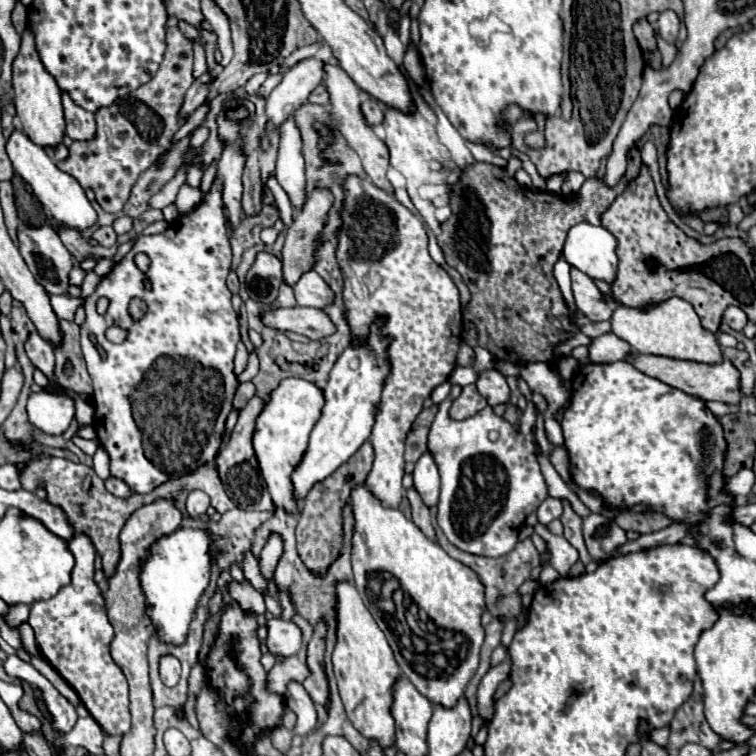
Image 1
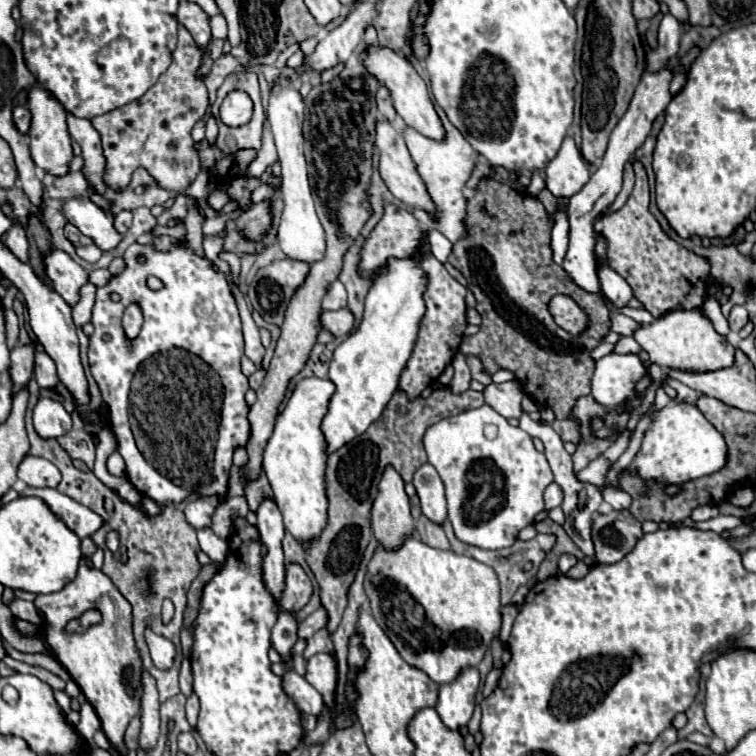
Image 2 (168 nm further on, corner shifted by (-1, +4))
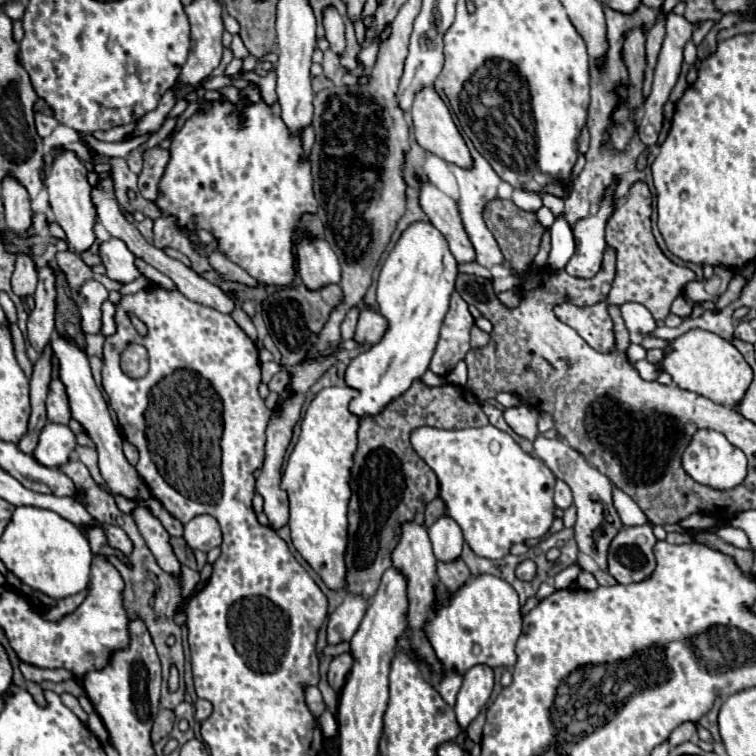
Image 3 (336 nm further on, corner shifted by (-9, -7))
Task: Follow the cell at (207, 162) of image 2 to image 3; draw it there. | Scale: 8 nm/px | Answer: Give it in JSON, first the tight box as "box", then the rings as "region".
{"box":[155,96,317,286],"region":[[[247,96],[235,104],[229,100],[213,100],[209,110],[197,110],[173,134],[169,154],[169,164],[159,180],[159,196],[155,198],[155,206],[161,214],[175,216],[175,224],[181,230],[209,230],[217,240],[217,250],[247,270],[259,284],[291,286],[295,280],[295,228],[305,212],[317,212],[317,200],[313,196],[311,162],[303,158],[301,132],[299,136],[291,136],[291,130],[281,120],[279,104],[269,106],[263,98],[251,102]]]}

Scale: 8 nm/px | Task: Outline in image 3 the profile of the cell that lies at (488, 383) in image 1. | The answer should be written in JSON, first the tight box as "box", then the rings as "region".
{"box":[505,406,539,442],"region":[[[519,406],[519,408],[507,408],[505,410],[505,422],[509,424],[509,428],[517,436],[527,438],[531,442],[535,440],[535,436],[539,436],[537,418],[539,418],[539,412],[529,408],[529,406]]]}

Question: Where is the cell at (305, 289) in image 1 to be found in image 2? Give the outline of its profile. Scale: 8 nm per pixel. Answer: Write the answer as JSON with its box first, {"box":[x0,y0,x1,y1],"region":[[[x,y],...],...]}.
{"box":[323,281,347,309],"region":[[[333,281],[327,287],[327,293],[323,297],[323,309],[341,309],[347,305],[347,291],[339,281]]]}

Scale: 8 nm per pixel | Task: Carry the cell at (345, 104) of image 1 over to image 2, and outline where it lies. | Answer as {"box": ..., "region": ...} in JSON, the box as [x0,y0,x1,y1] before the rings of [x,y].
{"box":[375,121,433,211],"region":[[[377,121],[377,125],[375,125],[375,151],[379,153],[379,175],[385,181],[387,189],[395,195],[395,199],[399,199],[401,203],[405,203],[409,207],[421,207],[421,209],[433,211],[433,203],[427,195],[425,183],[421,181],[421,177],[415,169],[415,163],[405,147],[403,137],[399,137],[399,133],[387,121]]]}

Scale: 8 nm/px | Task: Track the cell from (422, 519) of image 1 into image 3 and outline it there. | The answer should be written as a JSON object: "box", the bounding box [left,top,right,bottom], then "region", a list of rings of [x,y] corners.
{"box":[437,558,471,592],"region":[[[461,558],[455,562],[449,562],[449,564],[439,562],[437,576],[439,576],[439,582],[443,584],[443,588],[447,588],[447,592],[455,592],[455,588],[461,588],[467,580],[471,580],[471,572]]]}

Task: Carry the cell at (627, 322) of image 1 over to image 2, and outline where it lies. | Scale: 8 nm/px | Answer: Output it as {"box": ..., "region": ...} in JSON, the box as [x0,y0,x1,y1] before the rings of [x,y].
{"box":[633,311,735,371],"region":[[[671,311],[649,325],[639,325],[633,339],[649,353],[649,361],[665,369],[715,371],[733,365],[735,347],[721,337],[701,311]]]}

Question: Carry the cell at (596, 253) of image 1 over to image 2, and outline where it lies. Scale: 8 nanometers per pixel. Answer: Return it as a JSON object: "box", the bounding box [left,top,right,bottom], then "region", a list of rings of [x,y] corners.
{"box":[597,261,633,307],"region":[[[607,261],[597,263],[597,275],[599,275],[601,289],[607,295],[607,299],[619,307],[627,305],[627,301],[633,297],[631,287],[627,285],[627,281],[619,273],[615,273],[615,269],[611,269],[607,265]]]}

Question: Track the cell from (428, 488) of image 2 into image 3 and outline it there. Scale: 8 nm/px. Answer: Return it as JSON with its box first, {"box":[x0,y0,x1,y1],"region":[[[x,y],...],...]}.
{"box":[427,514,463,562],"region":[[[449,514],[441,516],[427,532],[429,532],[431,544],[433,544],[433,554],[439,562],[457,560],[461,556],[463,534],[461,534],[461,528],[457,526],[457,522]]]}

